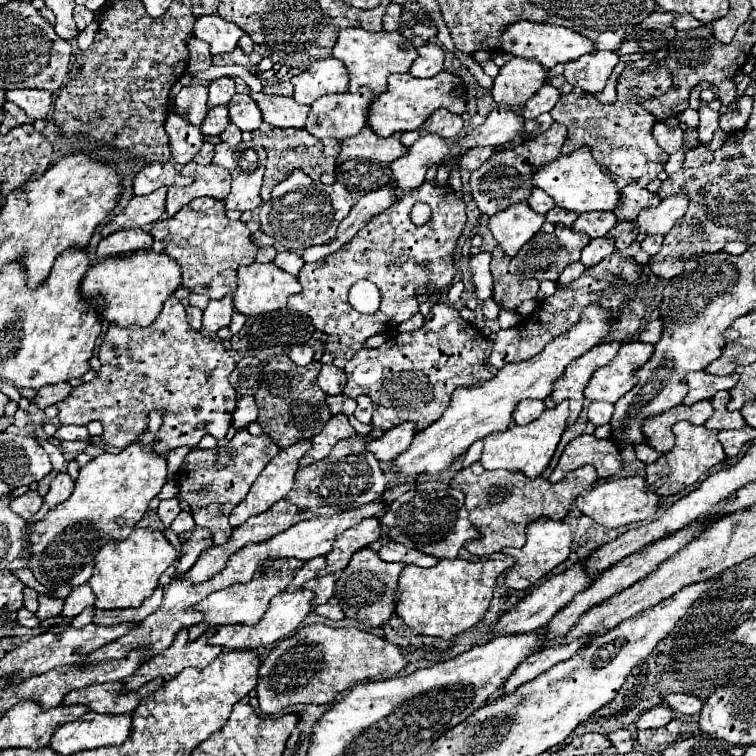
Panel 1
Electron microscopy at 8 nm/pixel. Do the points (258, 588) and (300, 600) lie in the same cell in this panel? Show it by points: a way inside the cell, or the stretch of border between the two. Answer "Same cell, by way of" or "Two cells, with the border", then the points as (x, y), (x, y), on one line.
Two cells, with the border (218, 627), (226, 625), (255, 625), (269, 609), (270, 601), (275, 596), (278, 596), (278, 593), (286, 590)

